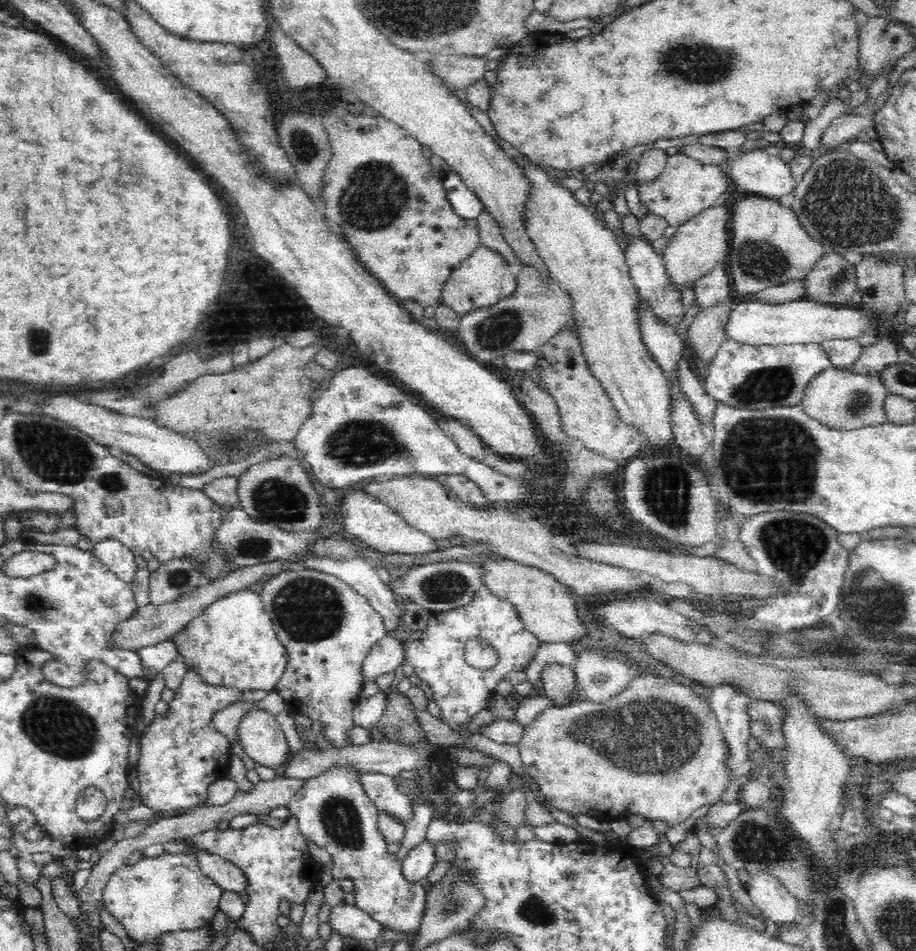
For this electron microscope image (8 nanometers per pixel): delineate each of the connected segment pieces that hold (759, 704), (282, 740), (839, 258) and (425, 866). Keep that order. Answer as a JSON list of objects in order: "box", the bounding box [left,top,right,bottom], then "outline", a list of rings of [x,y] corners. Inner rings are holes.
[{"box":[746,700,788,750],"outline":[[[766,700],[752,701],[746,710],[750,732],[760,746],[768,750],[784,750],[788,746],[784,735],[787,708]]]},{"box":[238,710,292,770],"outline":[[[250,710],[240,722],[238,735],[246,754],[260,766],[276,770],[292,758],[285,732],[275,716],[267,711]]]},{"box":[804,253,857,305],"outline":[[[825,253],[804,281],[806,300],[842,305],[857,292],[855,266],[840,253]]]},{"box":[403,838,436,881],"outline":[[[428,838],[413,846],[403,860],[403,873],[408,880],[426,881],[426,876],[434,868],[436,860],[436,845]]]}]

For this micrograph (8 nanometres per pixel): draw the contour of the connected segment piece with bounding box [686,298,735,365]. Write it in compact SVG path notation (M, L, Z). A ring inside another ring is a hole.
M730 298L714 303L700 310L688 327L686 341L696 351L698 358L708 365L726 338L726 324L734 307L734 301Z

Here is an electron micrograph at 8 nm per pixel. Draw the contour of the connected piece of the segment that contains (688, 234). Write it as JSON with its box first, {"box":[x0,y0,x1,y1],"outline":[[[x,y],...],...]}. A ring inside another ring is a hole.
{"box":[662,203,733,291],"outline":[[[720,203],[719,206],[705,208],[697,215],[678,227],[676,234],[668,240],[664,248],[662,256],[664,265],[666,265],[666,271],[670,273],[678,291],[688,288],[688,286],[692,288],[695,280],[704,276],[704,273],[720,262],[724,263],[728,256],[728,250],[730,250],[731,222],[733,220],[731,204]]]}

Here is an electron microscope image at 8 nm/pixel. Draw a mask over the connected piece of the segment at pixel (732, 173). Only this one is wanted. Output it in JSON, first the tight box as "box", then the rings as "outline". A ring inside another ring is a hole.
{"box":[725,150,798,199],"outline":[[[756,150],[744,154],[736,152],[736,155],[729,159],[725,170],[738,192],[771,199],[780,199],[788,194],[792,195],[798,183],[792,174],[789,164],[784,161],[783,157],[770,155],[764,150]]]}

